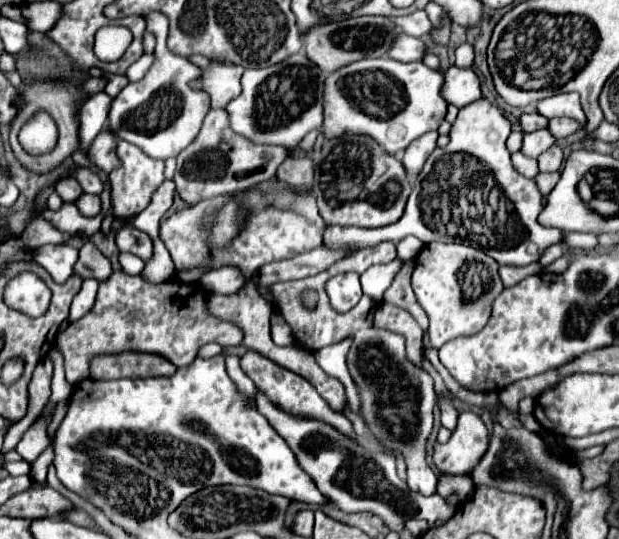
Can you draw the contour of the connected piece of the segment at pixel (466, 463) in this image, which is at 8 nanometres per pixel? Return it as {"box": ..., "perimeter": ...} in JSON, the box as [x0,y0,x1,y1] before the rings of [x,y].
{"box":[434,411,488,473],"perimeter":[[[472,411],[458,415],[458,425],[446,445],[434,447],[434,465],[444,473],[470,473],[488,449],[488,431]]]}

